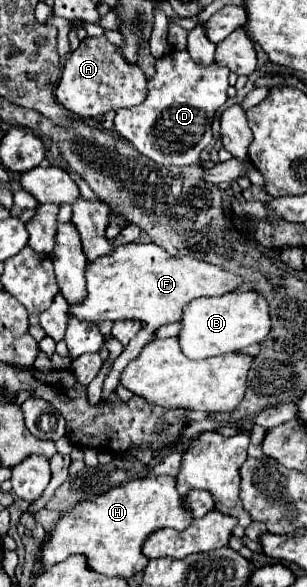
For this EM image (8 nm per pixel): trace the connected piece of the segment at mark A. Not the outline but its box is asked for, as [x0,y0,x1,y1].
[57,35,147,117]

